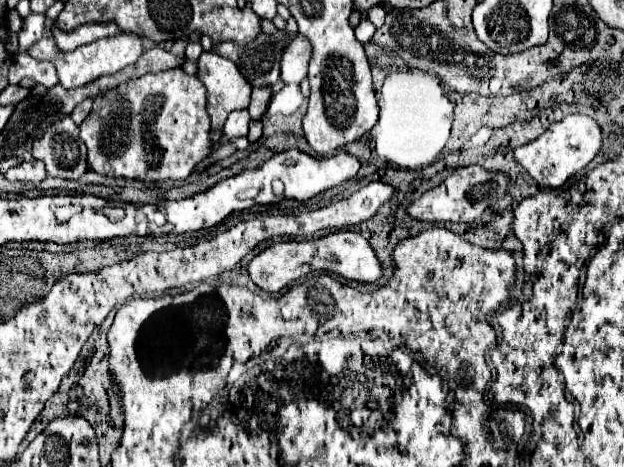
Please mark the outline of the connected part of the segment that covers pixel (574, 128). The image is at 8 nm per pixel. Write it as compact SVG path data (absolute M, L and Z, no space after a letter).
M567 115L561 121L553 123L541 137L519 147L515 151L515 159L529 171L529 175L539 185L559 189L597 157L601 145L603 145L603 133L597 121L593 121L587 115Z

